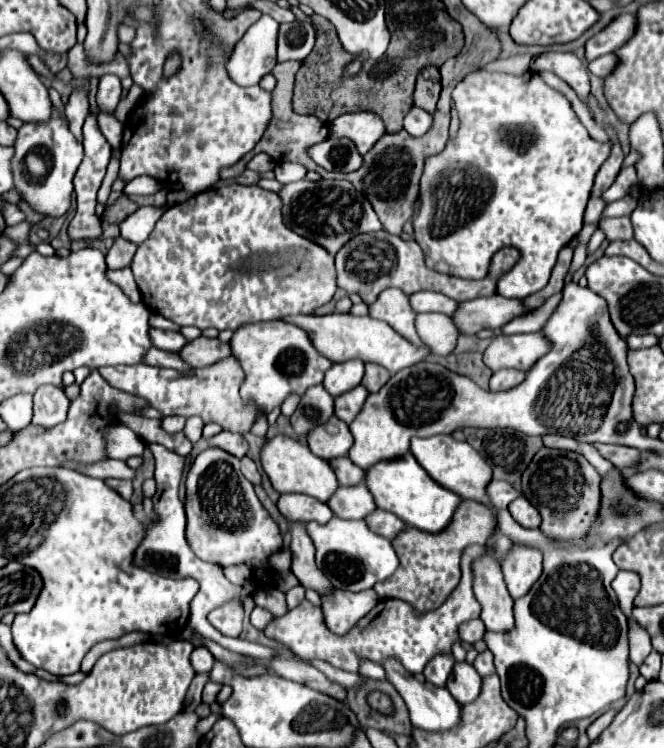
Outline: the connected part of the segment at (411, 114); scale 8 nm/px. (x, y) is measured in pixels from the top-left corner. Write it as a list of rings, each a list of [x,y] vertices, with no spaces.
[[[414,105],[414,107],[408,111],[408,115],[404,117],[404,129],[406,129],[410,135],[414,135],[414,137],[424,135],[424,133],[430,129],[430,125],[432,125],[432,115],[426,113],[424,109],[416,107],[416,105]]]

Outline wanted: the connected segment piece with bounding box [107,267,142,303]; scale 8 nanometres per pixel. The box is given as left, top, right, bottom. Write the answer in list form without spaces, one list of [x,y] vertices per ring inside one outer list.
[[[129,267],[119,270],[108,268],[107,277],[110,281],[117,284],[132,302],[138,303],[142,300],[142,294],[136,285],[133,273]]]

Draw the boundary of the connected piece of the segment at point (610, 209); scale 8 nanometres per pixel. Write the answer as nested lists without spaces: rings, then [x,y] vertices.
[[[627,195],[620,200],[608,204],[602,218],[629,216],[637,204],[637,199],[634,199],[631,195]]]

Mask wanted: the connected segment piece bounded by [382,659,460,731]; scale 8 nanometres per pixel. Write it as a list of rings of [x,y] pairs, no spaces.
[[[388,659],[388,663],[382,663],[382,667],[386,671],[386,681],[396,687],[396,691],[402,695],[404,703],[408,705],[414,727],[422,727],[426,731],[444,731],[458,725],[460,705],[446,687],[432,687],[432,683],[428,681],[426,683],[416,681],[412,675],[408,675],[408,671],[404,671],[404,667],[400,667],[400,663],[396,663],[396,659]]]

